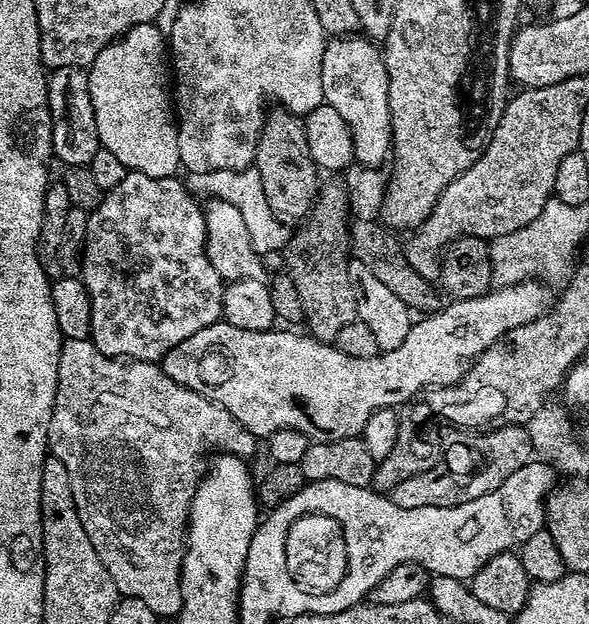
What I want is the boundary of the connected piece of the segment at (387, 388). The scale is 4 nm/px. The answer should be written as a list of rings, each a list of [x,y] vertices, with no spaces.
[[[527,280],[491,288],[478,298],[447,301],[447,306],[445,303],[433,313],[419,317],[419,322],[417,319],[411,325],[408,336],[404,336],[400,348],[383,350],[372,358],[348,356],[329,342],[319,342],[306,332],[293,334],[295,331],[290,328],[245,330],[219,320],[176,344],[176,348],[160,359],[160,365],[164,373],[176,380],[176,384],[223,406],[243,428],[259,439],[269,439],[277,430],[298,430],[315,442],[357,438],[372,412],[397,408],[411,401],[418,390],[426,387],[452,386],[461,381],[471,366],[471,360],[478,359],[506,331],[528,324],[550,309],[552,295],[542,286],[545,285],[541,281]]]

